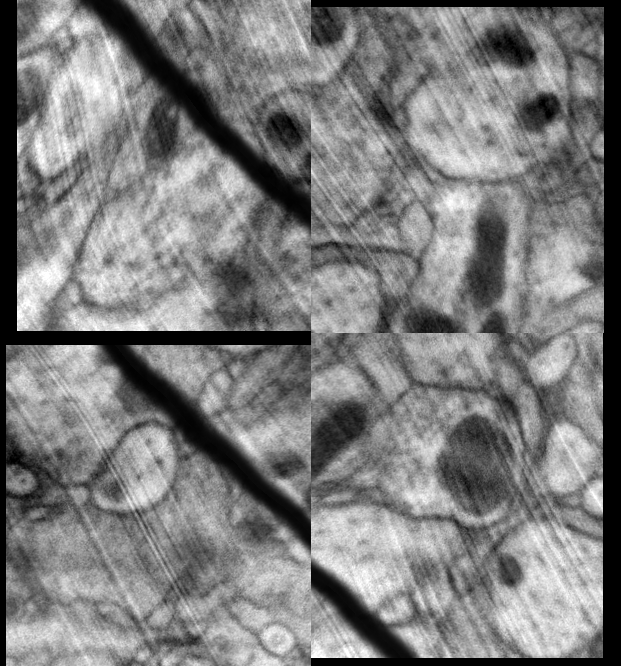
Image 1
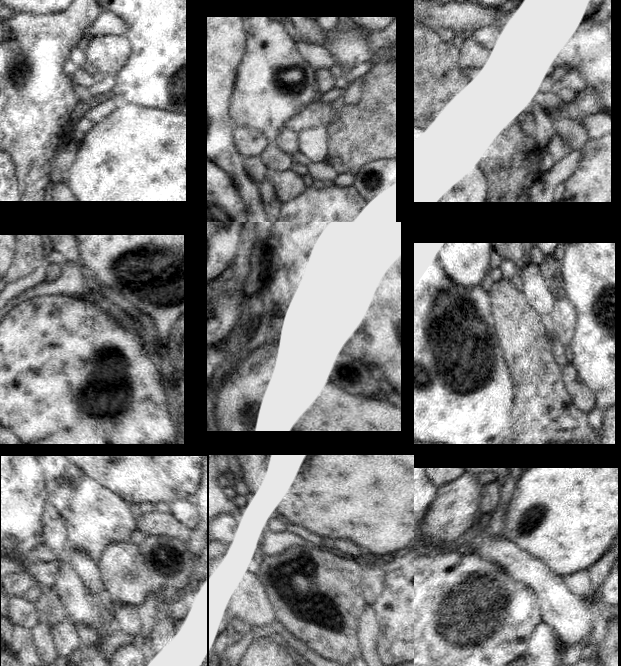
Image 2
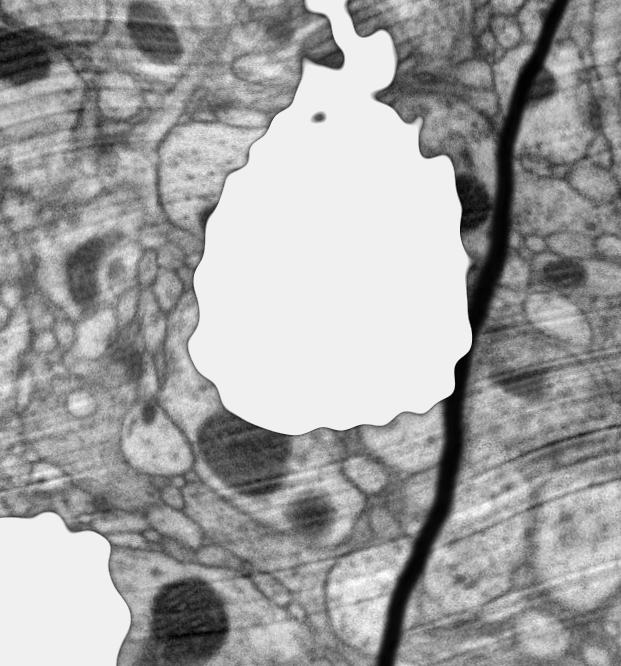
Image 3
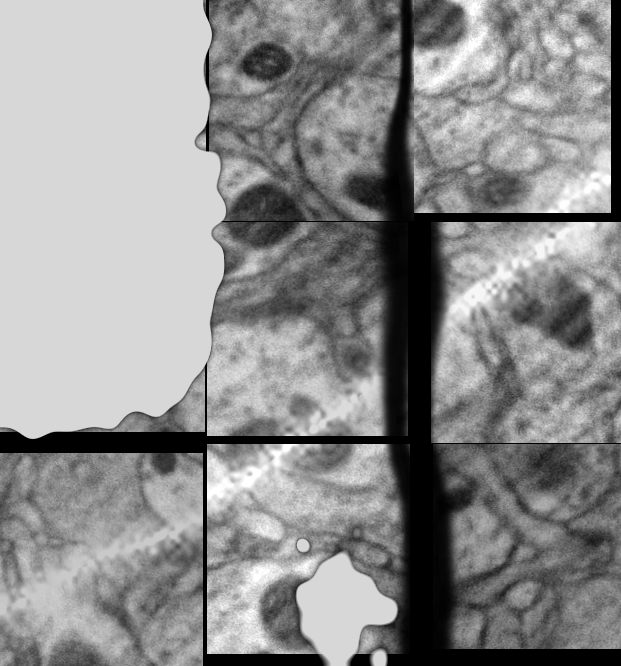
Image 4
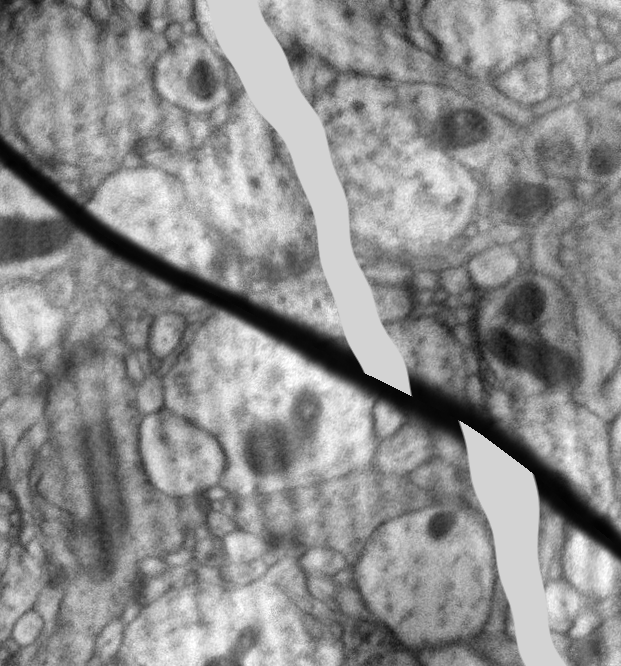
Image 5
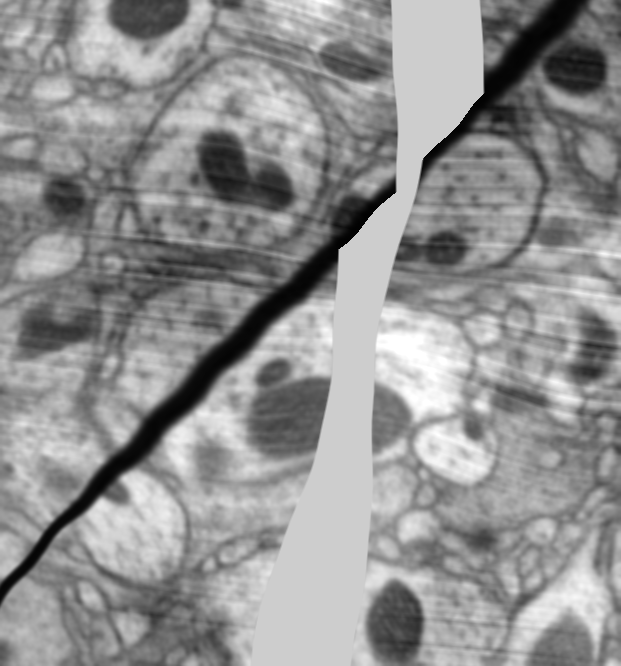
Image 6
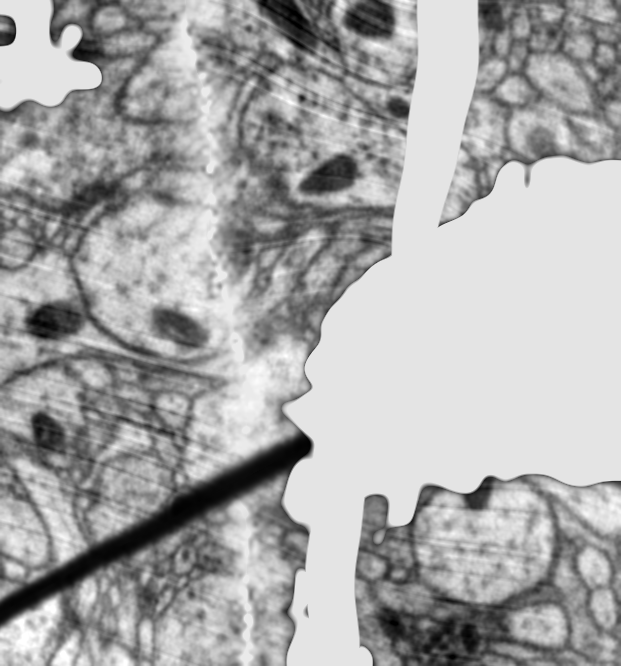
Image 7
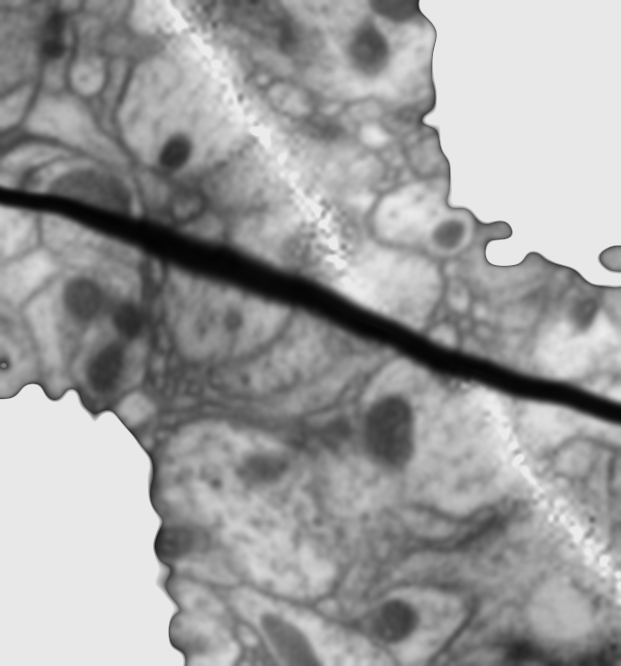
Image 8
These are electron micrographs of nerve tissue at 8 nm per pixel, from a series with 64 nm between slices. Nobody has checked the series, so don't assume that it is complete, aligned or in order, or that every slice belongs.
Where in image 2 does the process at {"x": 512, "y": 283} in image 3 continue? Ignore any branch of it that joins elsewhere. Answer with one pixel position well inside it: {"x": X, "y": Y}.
{"x": 164, "y": 523}

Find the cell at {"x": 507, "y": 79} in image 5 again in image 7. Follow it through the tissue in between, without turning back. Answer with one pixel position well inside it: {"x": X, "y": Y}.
{"x": 486, "y": 77}

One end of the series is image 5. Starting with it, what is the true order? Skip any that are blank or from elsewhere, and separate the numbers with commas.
5, 1, 8, 7, 2, 4, 6, 3

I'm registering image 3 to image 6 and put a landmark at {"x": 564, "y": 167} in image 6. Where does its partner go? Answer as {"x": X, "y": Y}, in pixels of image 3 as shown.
{"x": 146, "y": 126}

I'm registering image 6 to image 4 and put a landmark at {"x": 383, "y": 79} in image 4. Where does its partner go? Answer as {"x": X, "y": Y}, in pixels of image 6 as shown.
{"x": 233, "y": 58}

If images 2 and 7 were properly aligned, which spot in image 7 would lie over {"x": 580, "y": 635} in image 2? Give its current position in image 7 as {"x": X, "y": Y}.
{"x": 619, "y": 509}

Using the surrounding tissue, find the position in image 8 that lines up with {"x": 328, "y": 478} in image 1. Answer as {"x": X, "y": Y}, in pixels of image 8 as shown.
{"x": 139, "y": 290}

